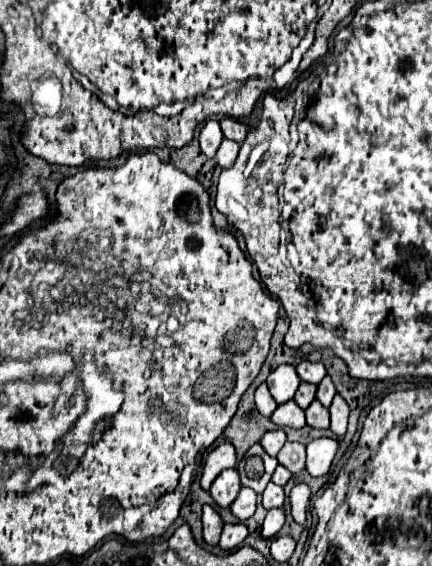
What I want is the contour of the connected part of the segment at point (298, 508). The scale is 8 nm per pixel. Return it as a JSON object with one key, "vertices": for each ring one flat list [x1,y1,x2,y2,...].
{"vertices":[[297,483,291,489,289,495,289,503,291,503,291,515,297,523,305,523,307,519,307,509,309,509,309,501,311,501,311,489,307,483]]}

